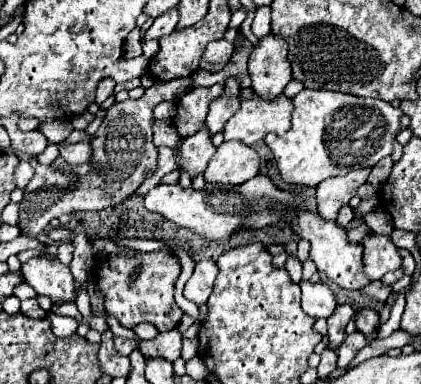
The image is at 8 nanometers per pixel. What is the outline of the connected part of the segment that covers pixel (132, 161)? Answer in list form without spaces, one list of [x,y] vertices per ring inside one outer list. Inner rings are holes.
[[[192,77],[176,78],[168,82],[154,82],[148,90],[146,90],[146,96],[140,98],[140,102],[132,102],[130,98],[122,104],[116,104],[120,106],[120,118],[104,118],[104,122],[100,124],[98,132],[94,134],[94,140],[92,140],[92,166],[94,170],[86,176],[80,176],[76,188],[70,188],[70,176],[64,176],[64,174],[54,174],[50,170],[50,166],[42,166],[36,158],[30,158],[30,166],[34,168],[34,176],[32,180],[28,182],[28,186],[24,188],[24,200],[20,202],[20,222],[18,222],[18,228],[22,234],[30,236],[30,238],[36,238],[40,236],[46,226],[50,224],[52,218],[60,218],[62,214],[70,214],[70,212],[78,212],[78,210],[104,210],[108,208],[110,204],[116,204],[120,198],[126,198],[130,194],[134,194],[134,190],[146,180],[150,178],[156,168],[158,168],[158,148],[152,144],[152,124],[154,124],[154,106],[164,101],[176,101],[180,96],[186,94],[186,90],[192,88]]]

